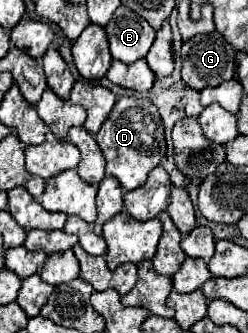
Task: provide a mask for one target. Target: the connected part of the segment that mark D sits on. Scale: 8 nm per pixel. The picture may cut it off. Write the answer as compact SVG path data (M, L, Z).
M121 97L95 139L107 161L107 175L115 177L125 191L141 187L147 181L149 171L155 169L167 153L161 117L157 113L157 107L145 97Z

